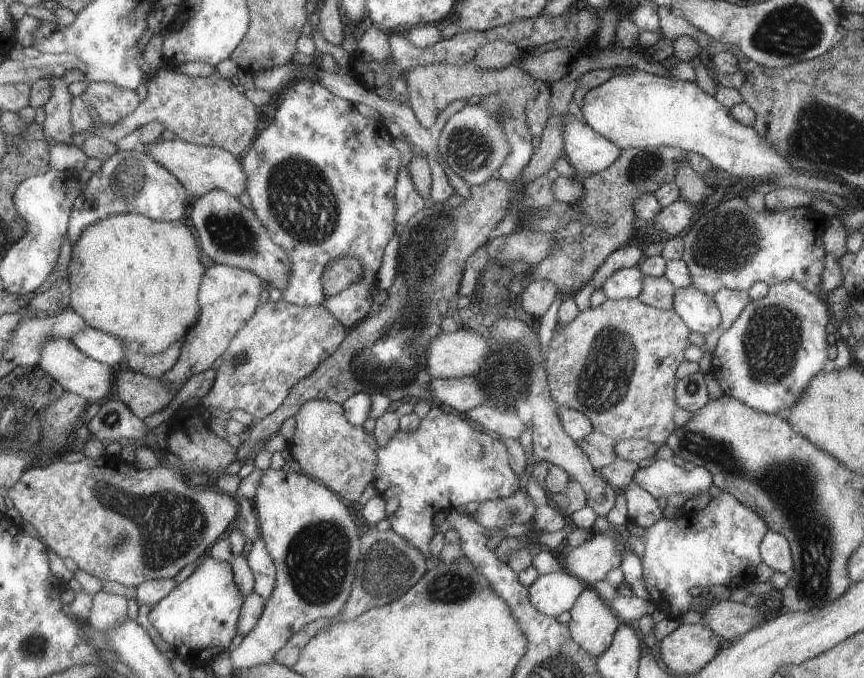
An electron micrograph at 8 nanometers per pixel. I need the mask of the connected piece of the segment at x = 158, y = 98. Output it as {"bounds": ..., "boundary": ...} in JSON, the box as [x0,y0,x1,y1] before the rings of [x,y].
{"bounds":[84,68,256,156],"boundary":[[[160,68],[150,76],[146,88],[148,94],[133,114],[112,125],[100,124],[95,117],[94,128],[90,128],[84,135],[100,136],[116,143],[150,122],[160,122],[164,128],[172,131],[178,140],[226,149],[233,156],[240,156],[256,136],[256,106],[216,69],[206,78],[194,78]]]}

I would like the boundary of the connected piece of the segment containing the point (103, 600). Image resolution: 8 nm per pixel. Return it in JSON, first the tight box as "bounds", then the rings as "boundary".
{"bounds":[87,591,129,634],"boundary":[[[99,591],[92,595],[92,610],[88,616],[87,624],[93,632],[101,634],[104,630],[114,628],[129,619],[129,603],[124,596],[107,594]]]}

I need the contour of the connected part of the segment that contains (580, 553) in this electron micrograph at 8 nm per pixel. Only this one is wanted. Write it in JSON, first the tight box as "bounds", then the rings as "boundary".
{"bounds":[562,535,631,585],"boundary":[[[594,535],[588,542],[570,550],[562,564],[563,570],[592,585],[594,582],[606,580],[606,574],[612,568],[620,567],[622,554],[626,550],[631,550],[626,535],[620,537],[618,544],[614,538]]]}

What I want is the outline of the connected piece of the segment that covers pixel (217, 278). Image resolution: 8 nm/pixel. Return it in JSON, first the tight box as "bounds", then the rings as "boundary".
{"bounds":[164,263,263,387],"boundary":[[[210,263],[202,280],[199,297],[200,319],[182,341],[181,357],[177,365],[165,373],[164,384],[166,386],[184,387],[192,376],[210,369],[214,362],[226,353],[234,334],[239,332],[240,328],[244,328],[244,324],[256,313],[263,290],[262,282],[256,274],[248,270]]]}

